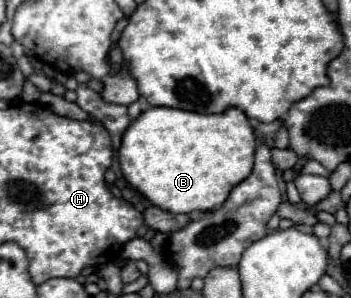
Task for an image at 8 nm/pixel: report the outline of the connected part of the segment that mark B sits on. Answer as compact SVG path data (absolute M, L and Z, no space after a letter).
M150 108L122 134L118 160L124 178L154 206L172 214L216 210L232 186L252 172L256 136L240 108L222 114L200 114L180 108Z

